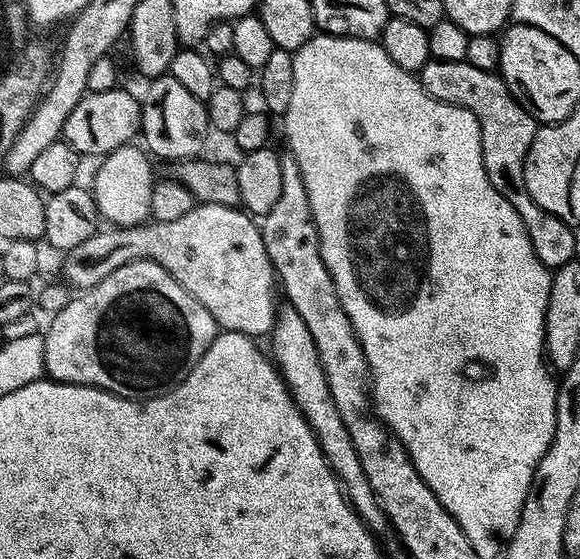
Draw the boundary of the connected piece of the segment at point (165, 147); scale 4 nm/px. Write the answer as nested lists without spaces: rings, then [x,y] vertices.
[[[161,75],[158,79],[148,80],[145,95],[141,100],[141,129],[140,138],[145,138],[144,146],[150,156],[158,155],[168,161],[198,158],[203,149],[209,129],[209,114],[205,103],[196,99],[185,86],[179,85],[175,77]]]

